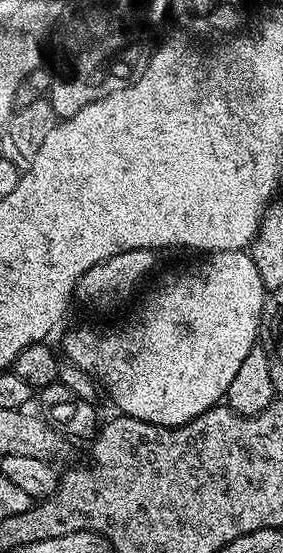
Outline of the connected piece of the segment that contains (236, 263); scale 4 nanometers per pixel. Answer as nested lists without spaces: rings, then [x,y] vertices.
[[[246,250],[212,251],[206,259],[207,264],[200,271],[187,271],[160,289],[159,296],[152,301],[151,312],[148,313],[147,320],[143,323],[143,335],[90,335],[87,331],[71,331],[64,337],[62,354],[75,366],[89,373],[105,395],[108,395],[119,406],[118,410],[122,414],[162,427],[179,427],[182,423],[193,421],[198,415],[208,411],[210,407],[216,406],[226,396],[230,383],[241,366],[241,361],[244,361],[249,351],[257,344],[261,335],[265,306],[265,288],[261,281],[261,273],[257,273],[257,265],[253,265],[250,254]]]

